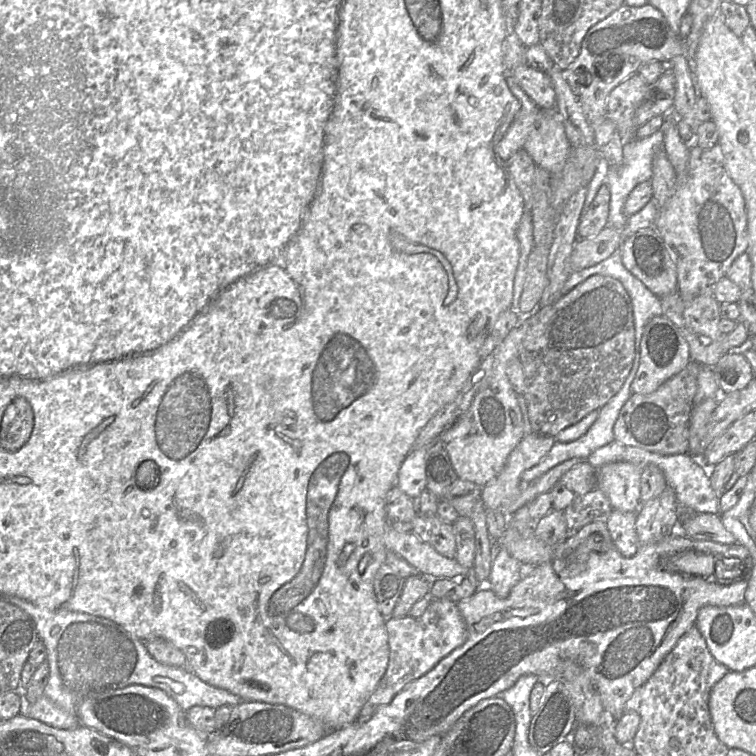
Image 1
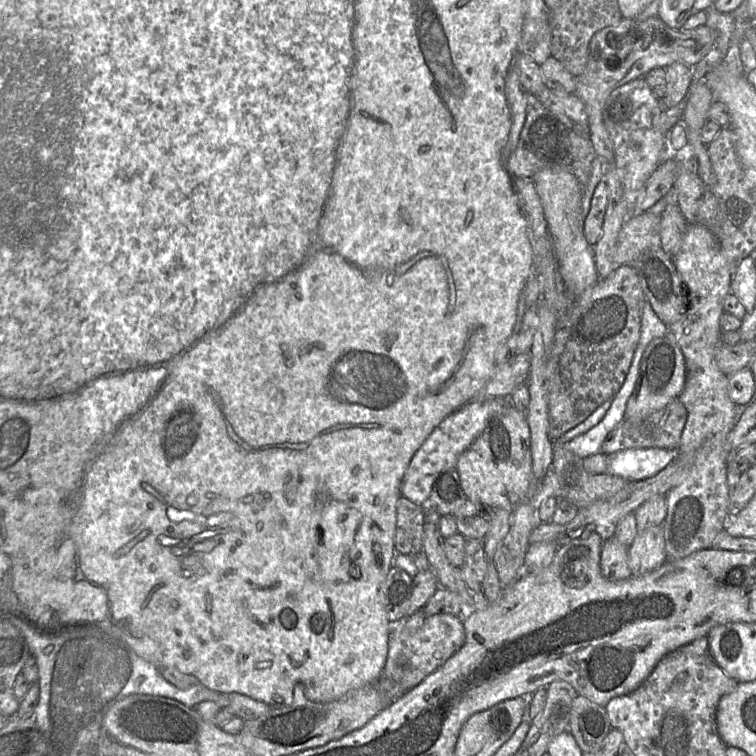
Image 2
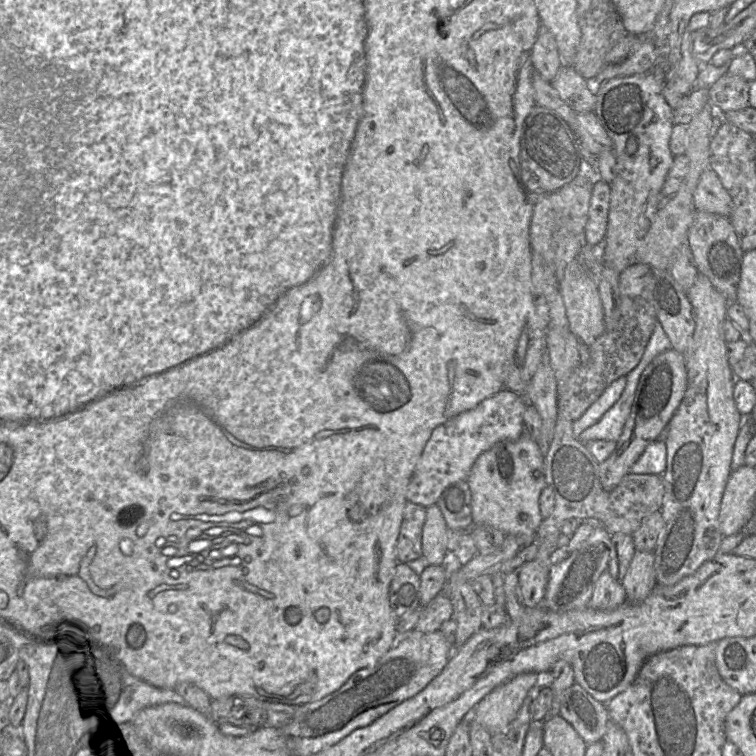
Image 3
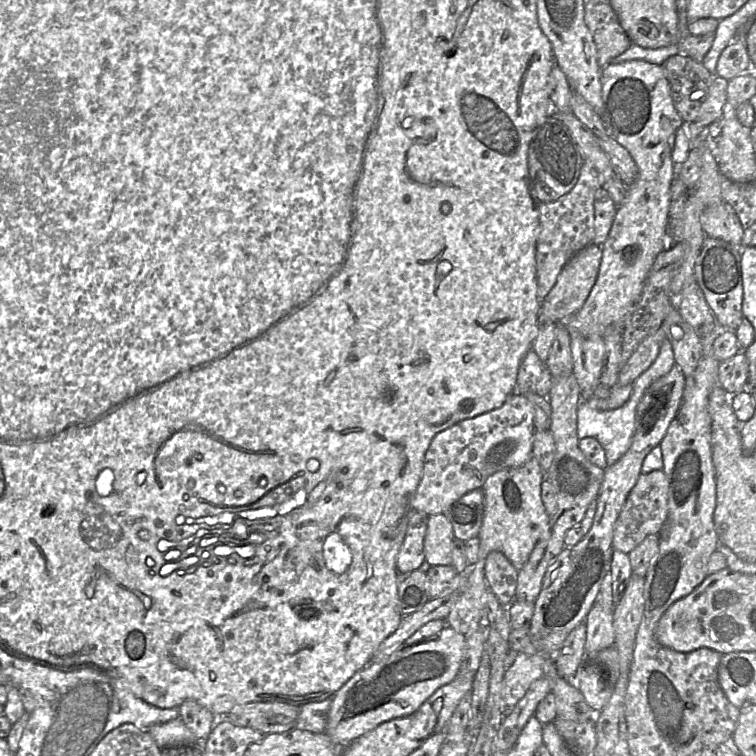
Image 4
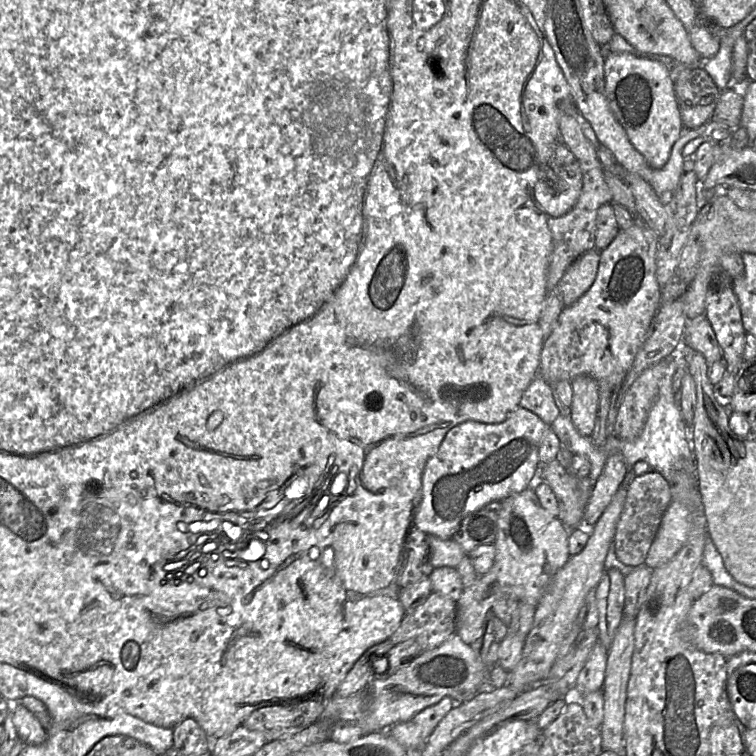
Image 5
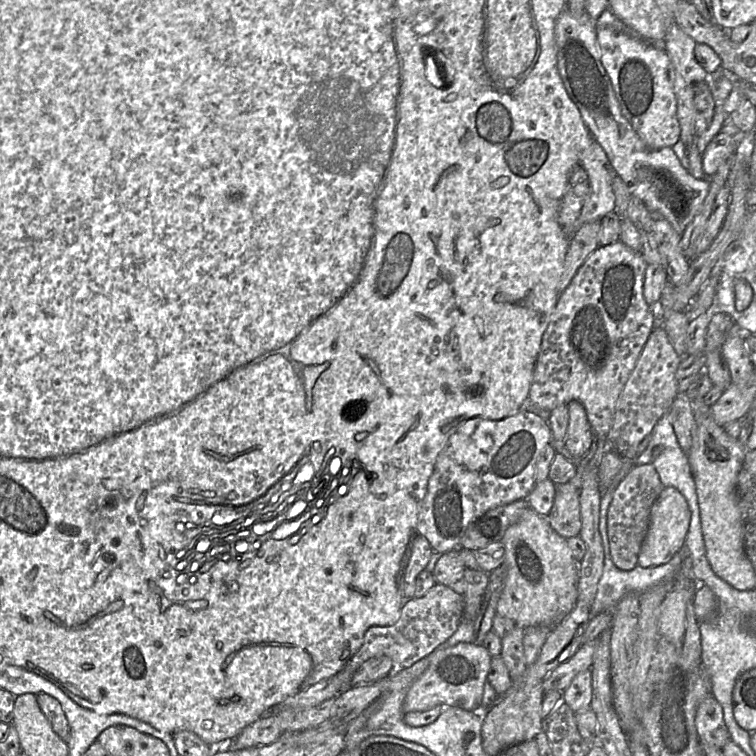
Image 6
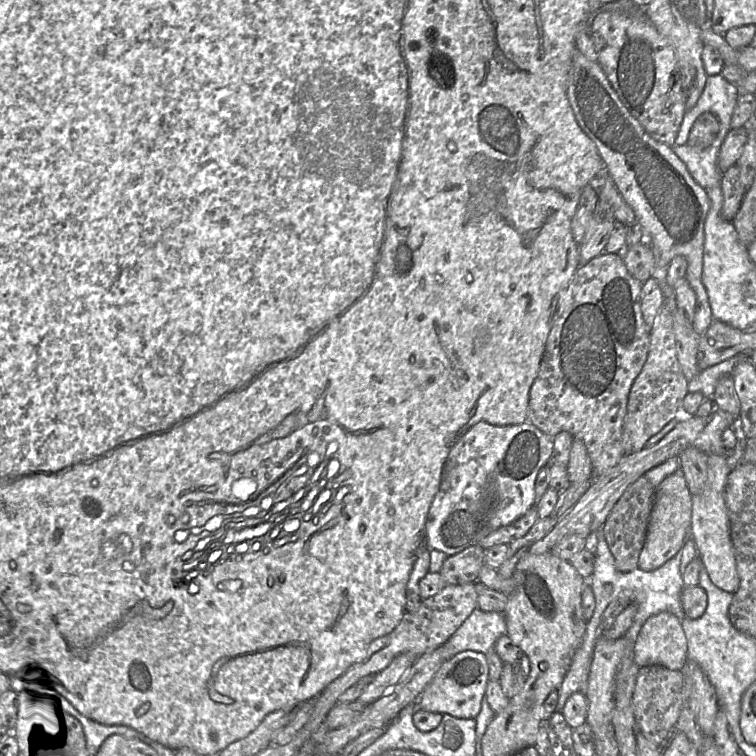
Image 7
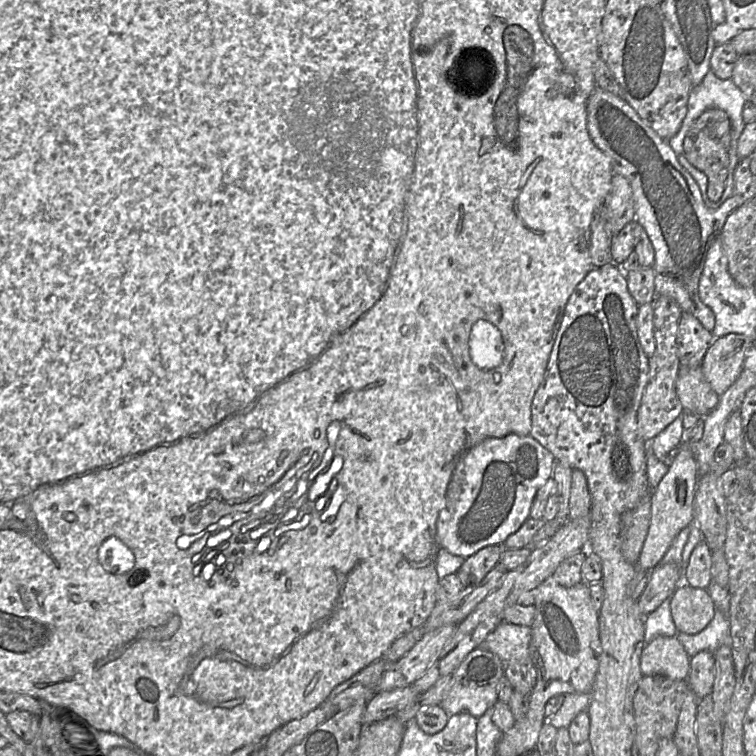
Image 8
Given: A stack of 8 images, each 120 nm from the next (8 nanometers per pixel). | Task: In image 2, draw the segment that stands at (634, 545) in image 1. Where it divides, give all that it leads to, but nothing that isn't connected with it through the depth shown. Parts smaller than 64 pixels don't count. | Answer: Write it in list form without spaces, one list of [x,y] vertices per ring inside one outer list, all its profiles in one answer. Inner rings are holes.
[[[614,536],[603,542],[600,569],[604,577],[623,580],[632,575],[628,565],[628,549]]]

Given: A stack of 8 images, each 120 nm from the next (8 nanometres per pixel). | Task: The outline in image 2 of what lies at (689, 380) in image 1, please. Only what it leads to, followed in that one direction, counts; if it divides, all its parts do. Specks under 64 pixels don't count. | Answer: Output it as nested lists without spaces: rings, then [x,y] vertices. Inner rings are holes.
[[[679,398],[664,408],[637,418],[625,418],[604,440],[601,453],[606,455],[634,448],[664,448],[676,451],[687,421],[687,410]]]

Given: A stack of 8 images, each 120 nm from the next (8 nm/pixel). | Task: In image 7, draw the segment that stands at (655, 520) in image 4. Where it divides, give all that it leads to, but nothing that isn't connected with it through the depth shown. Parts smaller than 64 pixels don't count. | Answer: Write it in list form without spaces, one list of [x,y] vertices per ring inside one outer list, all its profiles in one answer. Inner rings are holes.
[[[642,475],[627,487],[603,525],[605,541],[614,557],[617,569],[621,572],[631,572],[638,568],[638,559],[645,543],[655,491],[656,488]]]

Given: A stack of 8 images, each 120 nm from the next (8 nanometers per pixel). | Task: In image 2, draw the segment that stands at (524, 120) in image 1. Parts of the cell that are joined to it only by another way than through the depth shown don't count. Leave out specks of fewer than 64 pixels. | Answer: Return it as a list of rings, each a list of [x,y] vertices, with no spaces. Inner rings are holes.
[[[528,92],[526,96],[527,115],[517,147],[507,160],[509,172],[513,177],[533,178],[542,169],[572,170],[569,130],[537,96]]]

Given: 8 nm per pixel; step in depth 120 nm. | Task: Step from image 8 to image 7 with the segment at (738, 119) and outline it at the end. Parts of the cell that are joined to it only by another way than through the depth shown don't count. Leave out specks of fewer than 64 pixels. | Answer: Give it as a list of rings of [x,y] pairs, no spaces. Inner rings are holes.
[[[721,74],[707,77],[706,85],[696,105],[686,111],[679,129],[675,146],[687,145],[688,136],[697,118],[705,113],[713,113],[719,121],[719,132],[711,145],[720,147],[729,133],[732,114],[739,98],[739,89]]]

